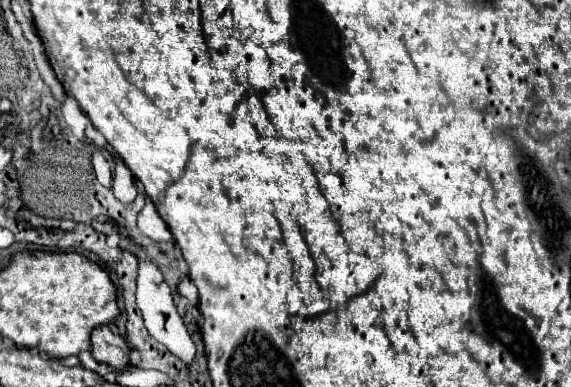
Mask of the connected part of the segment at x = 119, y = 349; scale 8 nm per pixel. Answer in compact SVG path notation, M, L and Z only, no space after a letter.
M98 326L92 332L92 356L98 362L104 362L116 370L128 368L130 350L128 350L128 356L126 356L126 350L128 350L128 344L120 336L112 334L108 326Z

